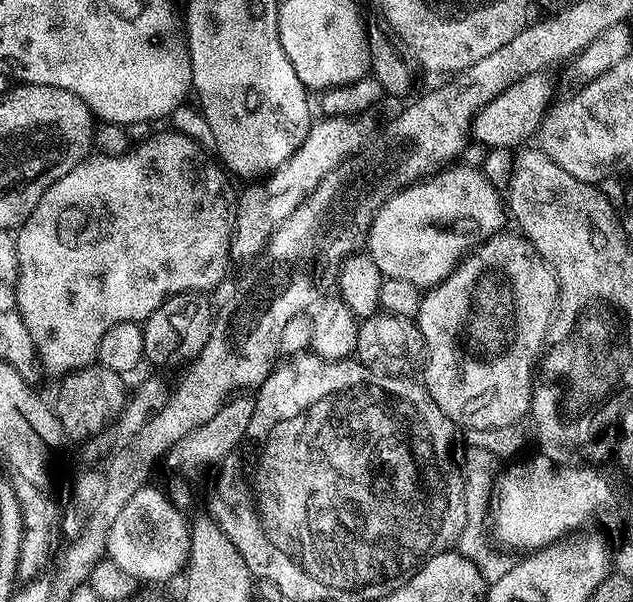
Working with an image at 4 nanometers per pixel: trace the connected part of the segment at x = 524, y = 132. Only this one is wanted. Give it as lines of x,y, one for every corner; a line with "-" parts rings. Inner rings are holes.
536,72
527,74
527,78
519,78
499,98
491,98
483,110
473,119
472,139
479,143
485,143
490,148
511,148
516,149
517,144
524,140
532,141
536,137
542,120
545,119
547,109
554,103
553,80
549,74

